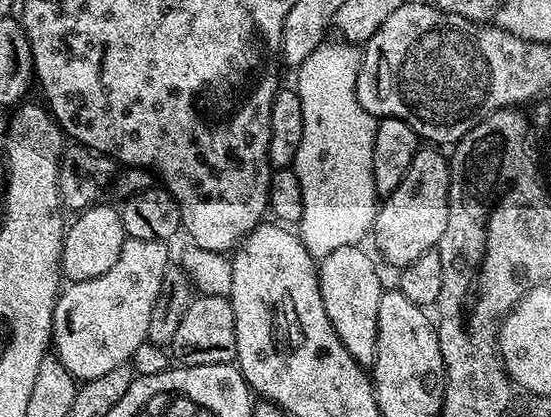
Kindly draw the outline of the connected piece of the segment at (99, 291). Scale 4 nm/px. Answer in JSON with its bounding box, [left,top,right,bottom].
[52,238,172,380]

